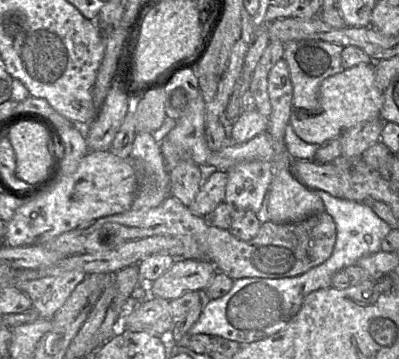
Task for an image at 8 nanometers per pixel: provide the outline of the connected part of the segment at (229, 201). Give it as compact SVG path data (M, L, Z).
M264 161L240 162L228 170L227 173L228 181L224 202L230 208L231 218L233 220L239 218L248 211L257 214L261 208L263 198L272 182L271 163Z

